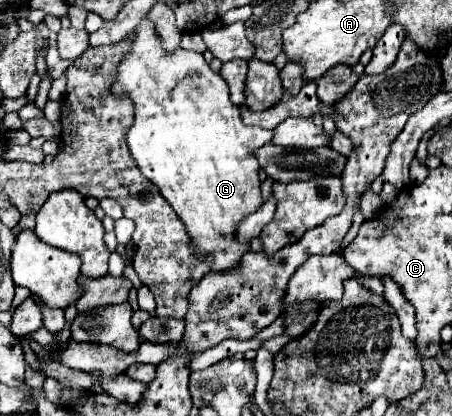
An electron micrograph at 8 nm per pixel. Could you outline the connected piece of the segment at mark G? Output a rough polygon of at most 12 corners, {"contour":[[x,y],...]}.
{"contour":[[149,18],[111,94],[141,174],[211,270],[249,250],[261,206],[245,126],[203,54],[165,52]]}

